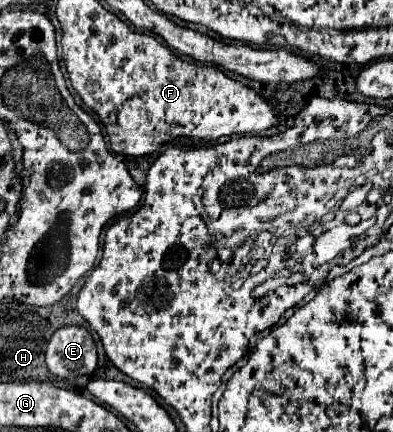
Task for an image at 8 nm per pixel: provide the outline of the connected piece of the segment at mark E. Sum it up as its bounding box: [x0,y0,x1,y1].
[46,326,96,378]

